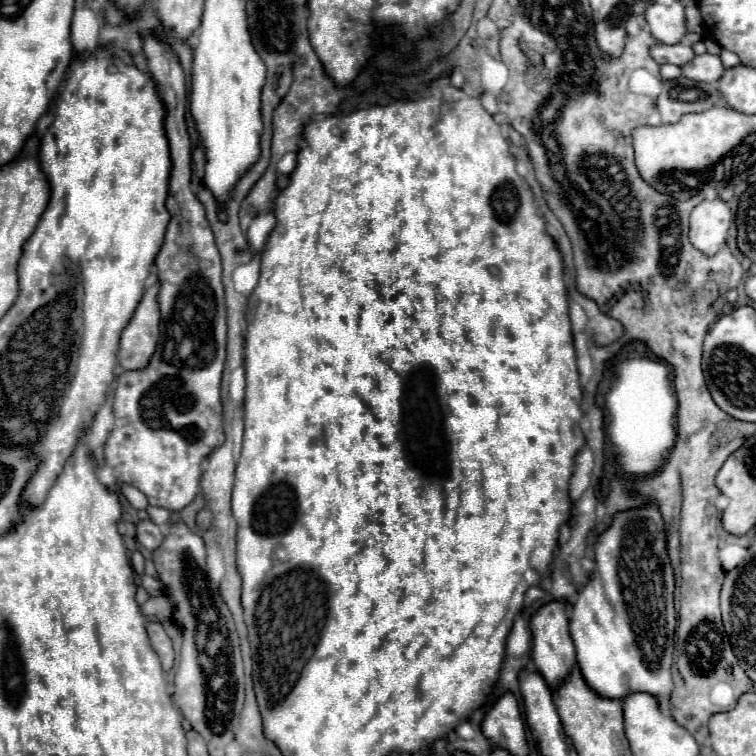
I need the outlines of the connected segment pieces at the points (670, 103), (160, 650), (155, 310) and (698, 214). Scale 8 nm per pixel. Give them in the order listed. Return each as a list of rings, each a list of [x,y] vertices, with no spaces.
[[[677,78],[663,82],[663,90],[657,98],[657,110],[663,124],[673,124],[683,114],[705,112],[723,102],[725,100],[721,100],[721,92],[715,84]]]
[[[151,620],[151,622],[147,624],[147,634],[151,636],[151,638],[149,638],[149,640],[151,640],[151,646],[153,646],[153,650],[157,652],[163,670],[169,672],[171,666],[173,666],[173,662],[175,662],[175,650],[173,650],[171,638],[167,636],[165,628],[161,626],[161,622],[157,622],[157,620]]]
[[[159,282],[145,290],[133,318],[121,334],[119,364],[123,370],[141,370],[149,364],[159,338],[159,304],[155,300]]]
[[[703,200],[691,212],[691,244],[707,256],[713,256],[727,240],[727,230],[735,216],[725,200]]]

